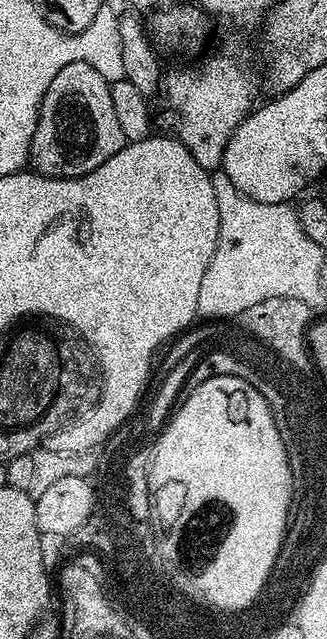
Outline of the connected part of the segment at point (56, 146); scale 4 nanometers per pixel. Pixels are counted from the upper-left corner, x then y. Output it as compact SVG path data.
M71 62L71 66L63 66L63 70L51 78L51 86L47 86L47 94L43 94L43 102L39 106L35 134L29 143L28 163L32 171L43 176L82 176L94 172L107 162L107 158L119 154L127 141L115 116L110 85L99 70L95 70L95 66L87 66L87 62Z

